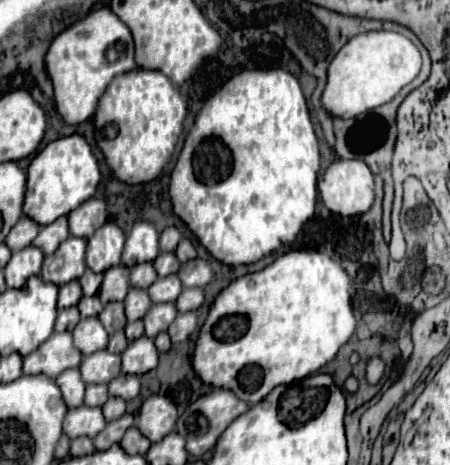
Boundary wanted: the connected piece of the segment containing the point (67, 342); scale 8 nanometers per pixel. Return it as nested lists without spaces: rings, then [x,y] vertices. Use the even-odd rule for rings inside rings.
[[[54,333],[44,345],[24,357],[24,373],[44,373],[56,379],[64,369],[78,367],[80,351],[72,343],[72,333]]]

